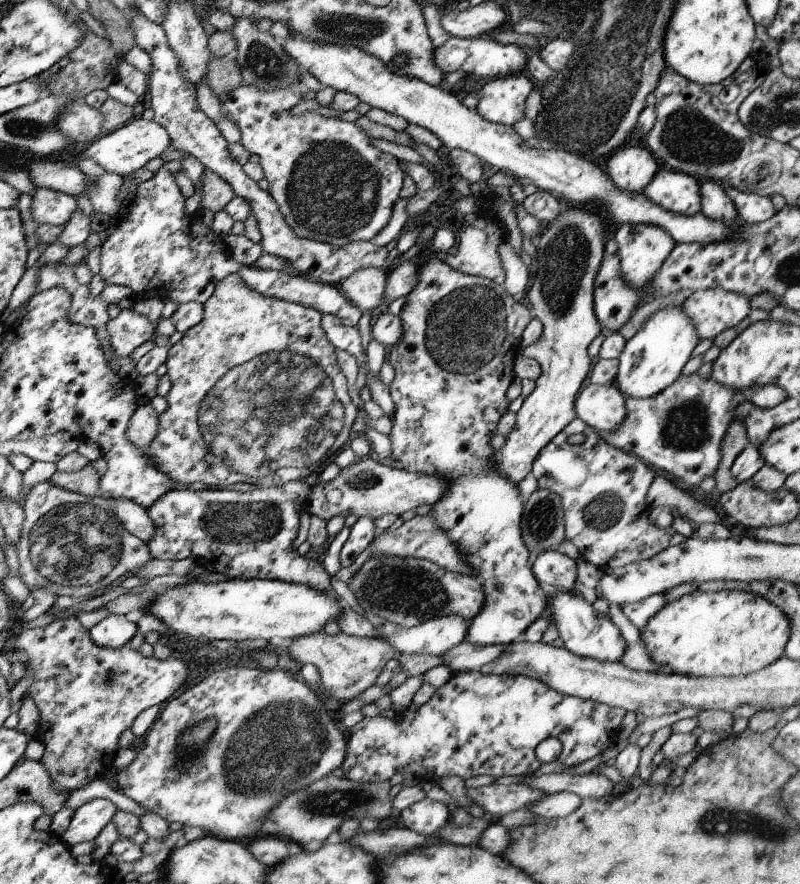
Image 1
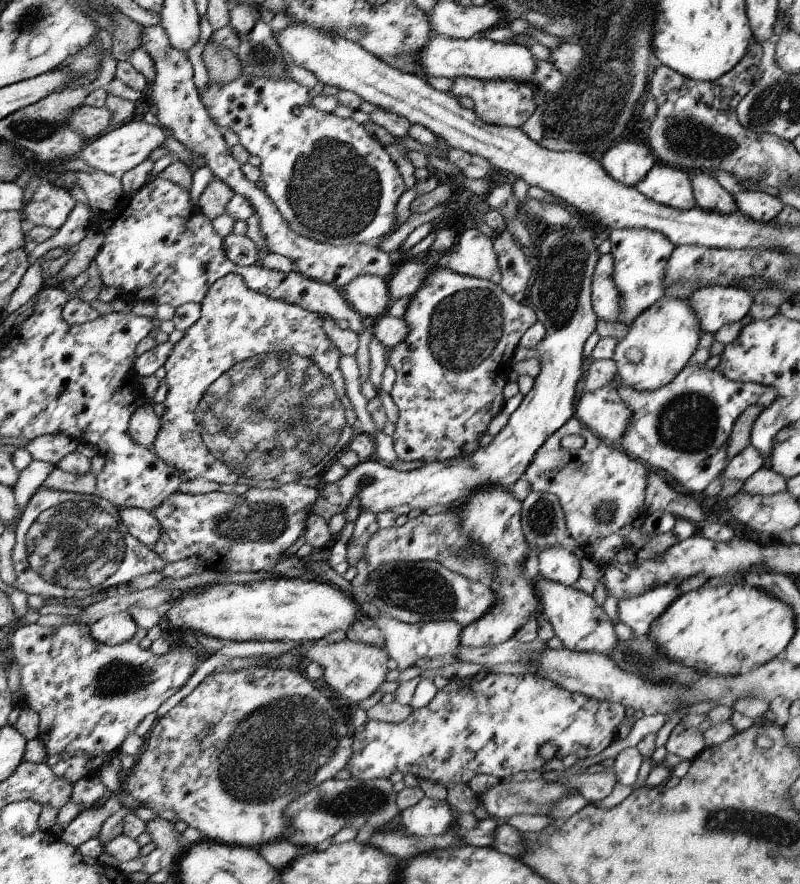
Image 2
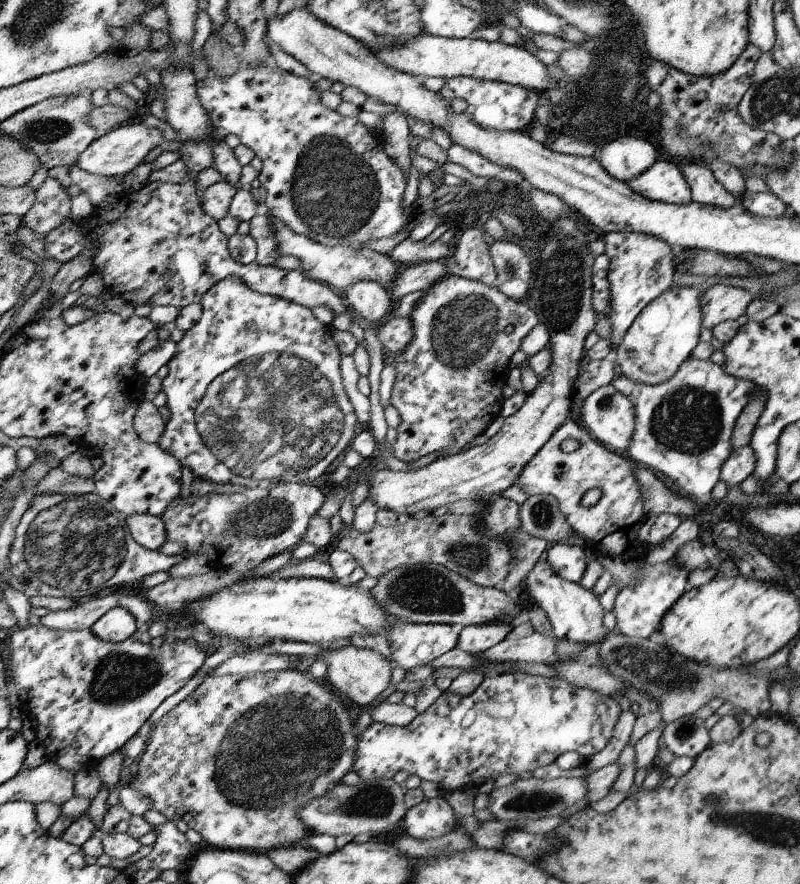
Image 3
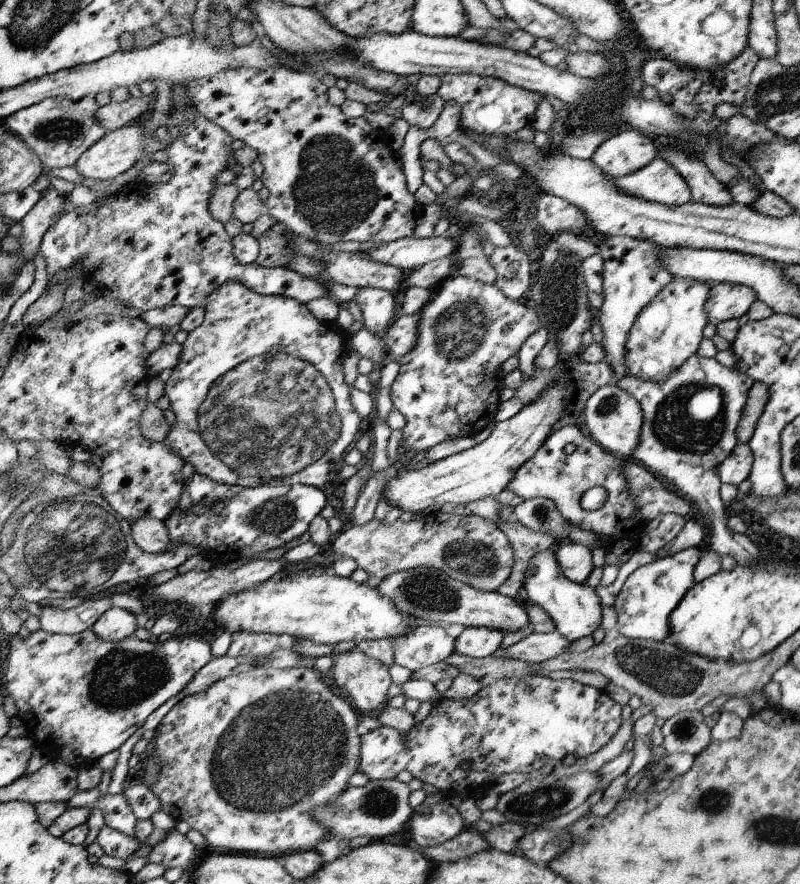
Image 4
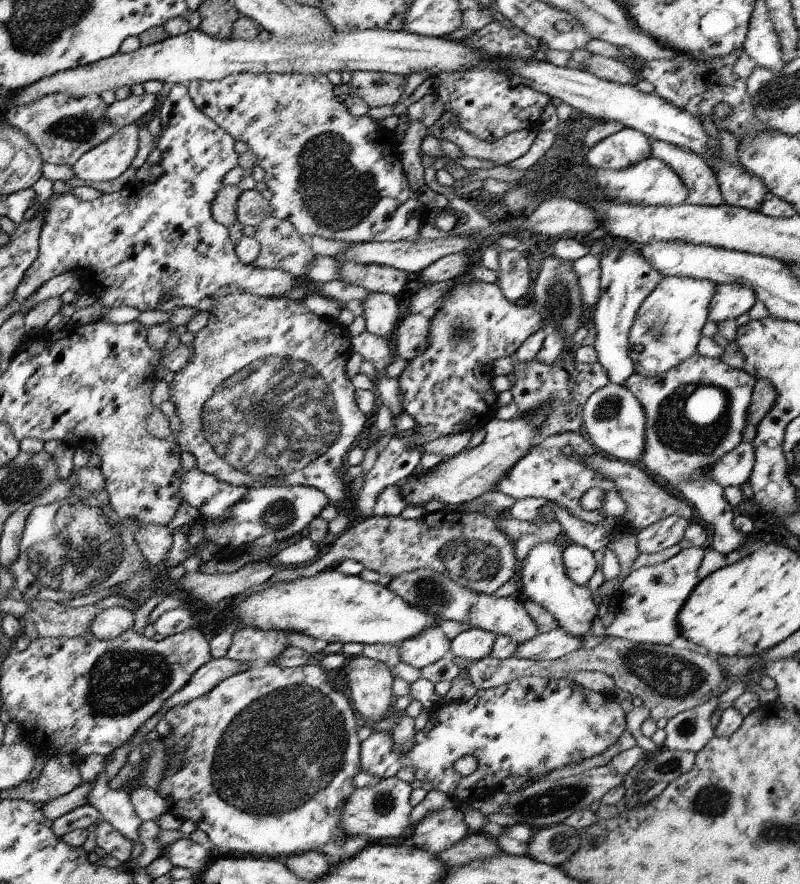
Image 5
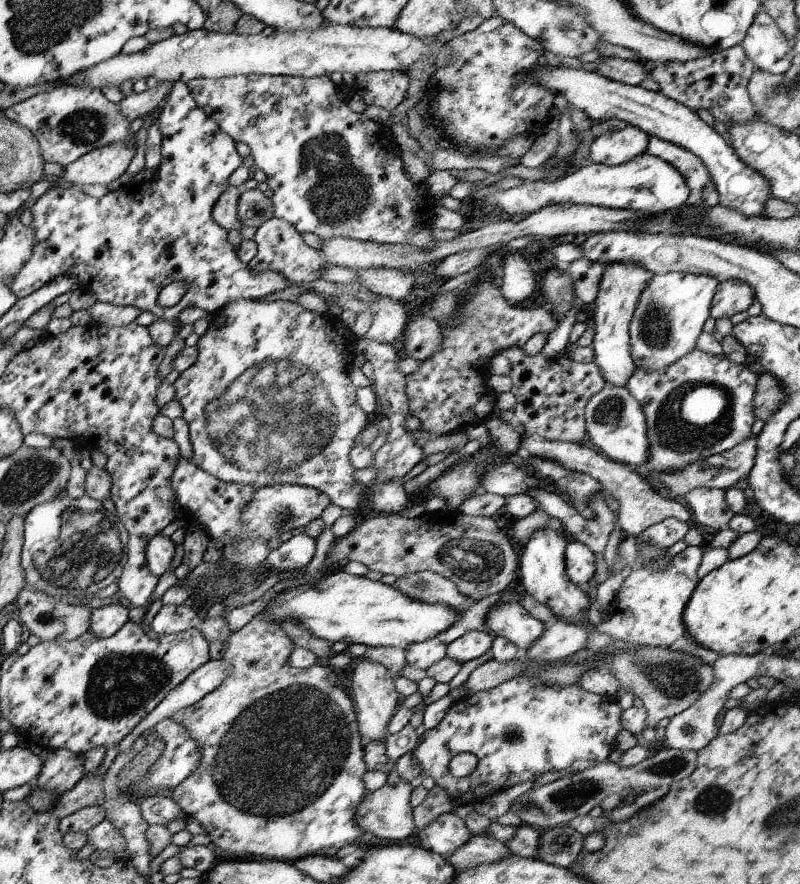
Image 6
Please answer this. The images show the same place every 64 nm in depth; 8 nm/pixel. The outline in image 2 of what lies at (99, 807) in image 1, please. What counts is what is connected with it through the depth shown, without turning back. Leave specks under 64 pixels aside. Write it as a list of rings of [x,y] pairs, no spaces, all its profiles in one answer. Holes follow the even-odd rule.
[[[111,794],[109,800],[103,802],[103,808],[99,810],[83,810],[81,814],[77,814],[63,830],[63,834],[59,836],[65,844],[69,846],[75,846],[79,848],[83,842],[91,840],[91,838],[97,838],[99,836],[99,830],[103,826],[103,822],[109,818],[111,812],[119,810],[123,804],[119,802],[119,798],[115,794]]]

